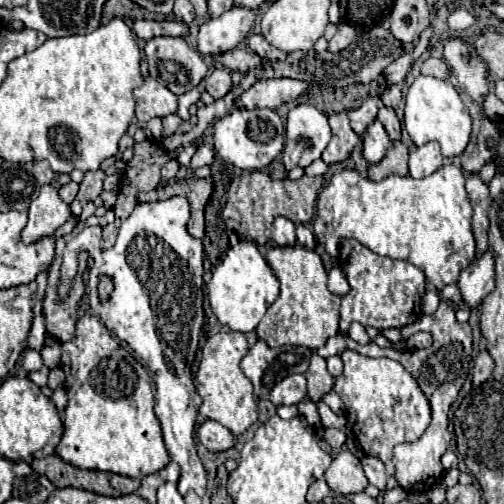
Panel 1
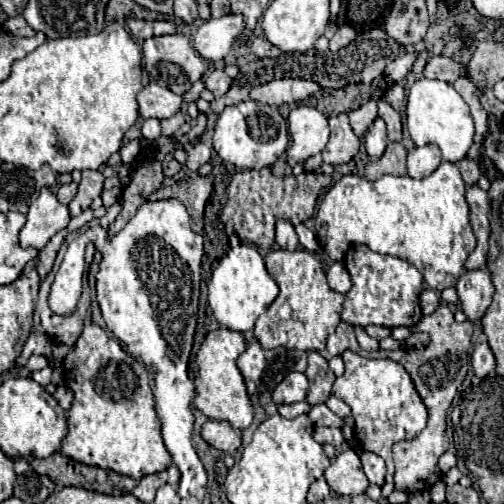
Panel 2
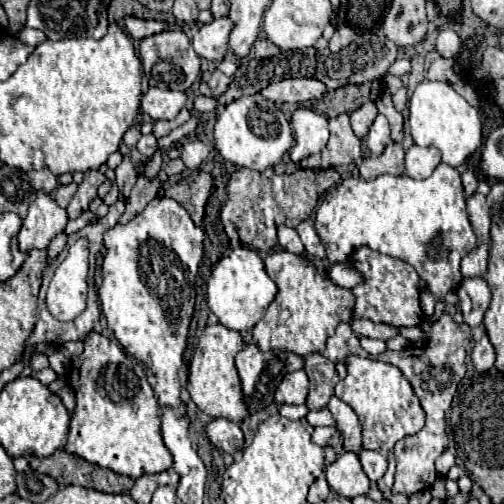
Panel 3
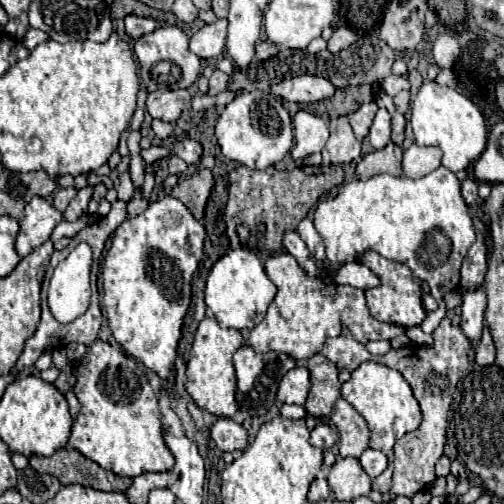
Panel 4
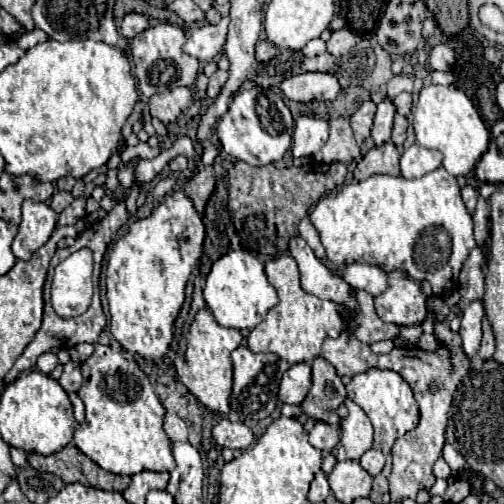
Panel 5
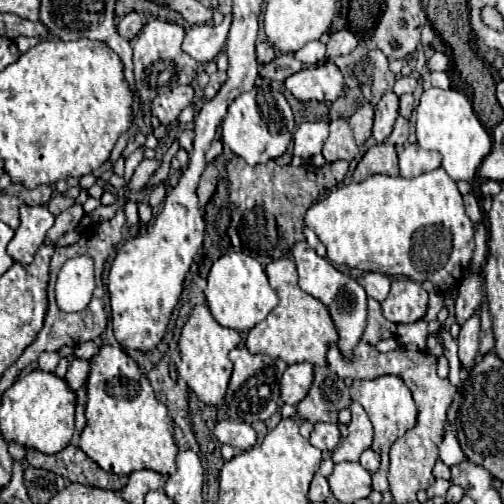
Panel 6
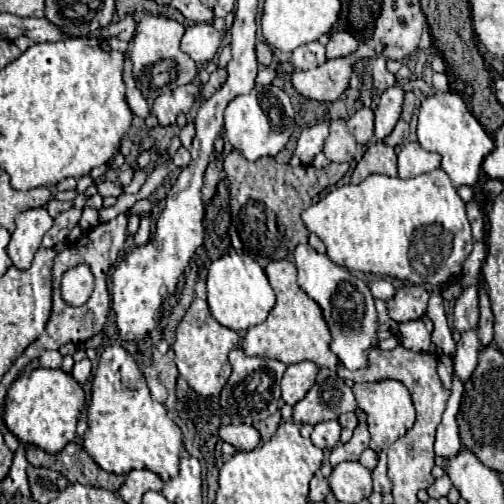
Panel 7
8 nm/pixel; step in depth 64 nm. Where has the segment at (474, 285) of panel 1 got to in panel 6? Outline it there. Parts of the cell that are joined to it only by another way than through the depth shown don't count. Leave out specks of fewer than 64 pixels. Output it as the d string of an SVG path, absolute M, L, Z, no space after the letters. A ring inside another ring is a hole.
M476 310L464 324L458 336L458 356L462 362L462 368L474 366L474 356L478 354L480 344L480 310Z

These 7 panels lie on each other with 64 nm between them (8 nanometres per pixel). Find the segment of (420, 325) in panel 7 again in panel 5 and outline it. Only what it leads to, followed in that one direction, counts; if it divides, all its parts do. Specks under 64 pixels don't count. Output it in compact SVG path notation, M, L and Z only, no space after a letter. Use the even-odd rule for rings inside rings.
M402 326L402 328L400 328L400 336L402 336L408 344L416 344L420 334L422 334L422 326Z

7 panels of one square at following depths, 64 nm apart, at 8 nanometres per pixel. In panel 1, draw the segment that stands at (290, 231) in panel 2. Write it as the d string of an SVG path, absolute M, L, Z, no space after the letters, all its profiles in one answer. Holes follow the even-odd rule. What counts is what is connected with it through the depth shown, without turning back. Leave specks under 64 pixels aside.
M278 216L272 224L272 236L270 236L278 246L294 246L294 240L296 240L296 226L284 218L284 216Z

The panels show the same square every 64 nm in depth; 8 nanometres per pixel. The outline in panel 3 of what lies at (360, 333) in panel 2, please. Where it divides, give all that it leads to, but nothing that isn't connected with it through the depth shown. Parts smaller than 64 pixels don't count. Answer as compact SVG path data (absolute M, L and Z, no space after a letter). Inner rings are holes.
M366 336L360 338L360 344L362 344L362 348L364 348L368 354L372 354L372 356L378 356L380 352L386 350L386 344L384 344L382 340L372 340L372 338L366 338Z

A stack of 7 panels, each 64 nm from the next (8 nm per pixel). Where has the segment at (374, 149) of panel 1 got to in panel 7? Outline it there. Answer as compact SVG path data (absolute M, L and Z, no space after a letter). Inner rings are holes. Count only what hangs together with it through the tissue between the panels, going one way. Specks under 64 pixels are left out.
M392 86L382 94L376 106L376 126L374 126L374 136L378 140L384 140L396 126L402 110L402 100L404 100L404 92L398 86Z

